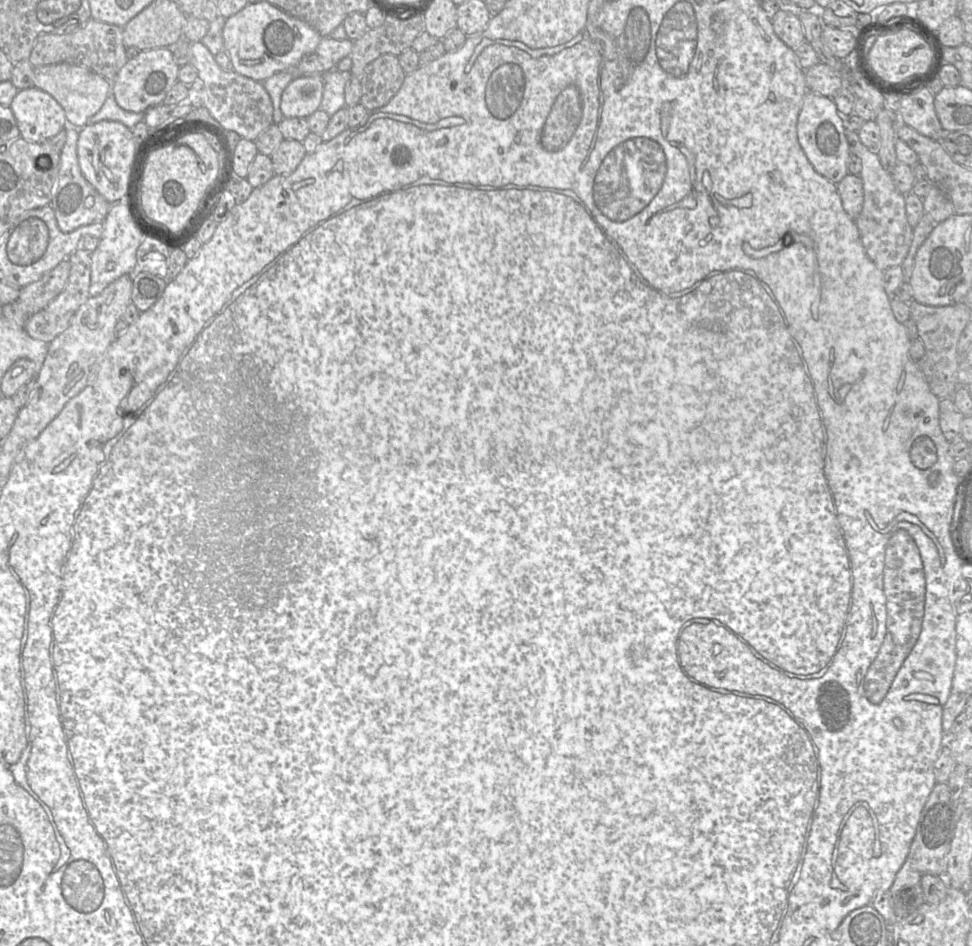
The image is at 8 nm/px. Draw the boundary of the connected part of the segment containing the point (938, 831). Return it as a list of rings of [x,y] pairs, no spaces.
[[[936,783],[922,809],[908,855],[889,889],[897,920],[908,917],[925,903],[921,887],[923,875],[931,874],[946,879],[947,855],[955,829],[955,811],[956,801],[952,800],[947,783]]]

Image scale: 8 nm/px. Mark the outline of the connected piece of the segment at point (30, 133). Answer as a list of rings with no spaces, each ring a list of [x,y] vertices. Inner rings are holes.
[[[36,87],[18,90],[9,107],[20,137],[30,142],[48,141],[67,123],[60,104]]]

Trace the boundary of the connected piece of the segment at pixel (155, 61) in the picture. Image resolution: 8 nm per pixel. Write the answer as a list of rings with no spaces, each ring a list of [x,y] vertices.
[[[154,48],[140,51],[129,59],[111,82],[111,93],[116,103],[129,112],[144,113],[147,108],[163,103],[167,92],[178,80],[179,66],[168,48]]]

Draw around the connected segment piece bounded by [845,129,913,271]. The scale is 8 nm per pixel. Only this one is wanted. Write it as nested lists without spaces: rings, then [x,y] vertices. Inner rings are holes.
[[[845,129],[845,136],[851,154],[856,155],[862,164],[859,176],[863,184],[864,200],[855,223],[866,254],[881,271],[900,266],[909,252],[913,238],[913,227],[906,216],[905,195],[898,191],[891,173],[883,168],[877,153],[863,145],[857,132]]]

